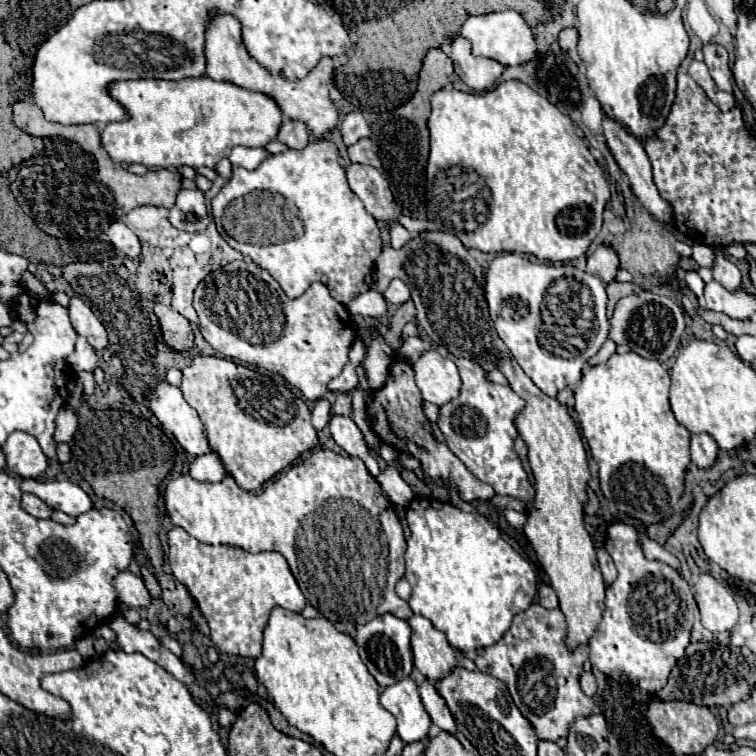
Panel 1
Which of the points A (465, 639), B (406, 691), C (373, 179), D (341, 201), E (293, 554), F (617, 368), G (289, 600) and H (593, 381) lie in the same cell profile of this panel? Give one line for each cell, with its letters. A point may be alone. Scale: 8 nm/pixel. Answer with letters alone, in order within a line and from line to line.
A
B
C
D
E
F H
G

